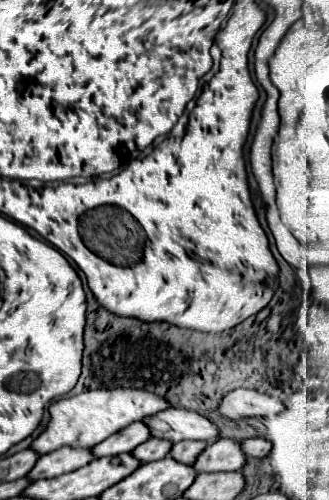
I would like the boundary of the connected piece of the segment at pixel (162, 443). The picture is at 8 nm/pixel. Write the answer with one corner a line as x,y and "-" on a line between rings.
148,438
146,442
142,442
140,446
136,446
132,450
134,458
140,460
140,464
148,464
148,462
154,462
154,460
162,460
168,456
172,444
166,442
166,440
160,440
160,438

